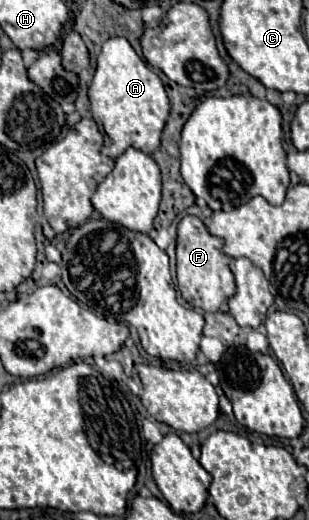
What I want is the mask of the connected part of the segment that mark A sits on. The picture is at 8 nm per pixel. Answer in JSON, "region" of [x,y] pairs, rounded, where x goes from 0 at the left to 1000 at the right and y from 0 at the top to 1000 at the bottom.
{"region":[[[350,73],[317,108],[291,165],[298,227],[330,262],[330,296],[375,308],[414,281],[492,296],[518,281],[518,258],[544,231],[550,196],[518,146],[434,100],[408,73]]]}

